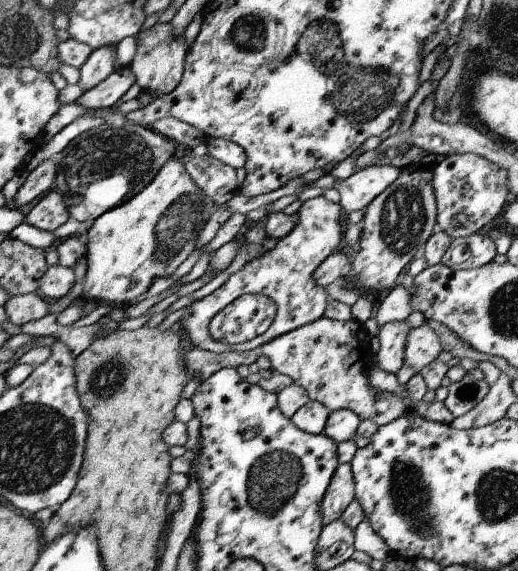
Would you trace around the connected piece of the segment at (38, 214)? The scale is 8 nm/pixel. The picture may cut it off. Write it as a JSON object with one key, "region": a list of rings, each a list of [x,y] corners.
{"region":[[[56,190],[46,193],[28,212],[25,221],[43,231],[54,232],[58,226],[71,220],[64,197]]]}

